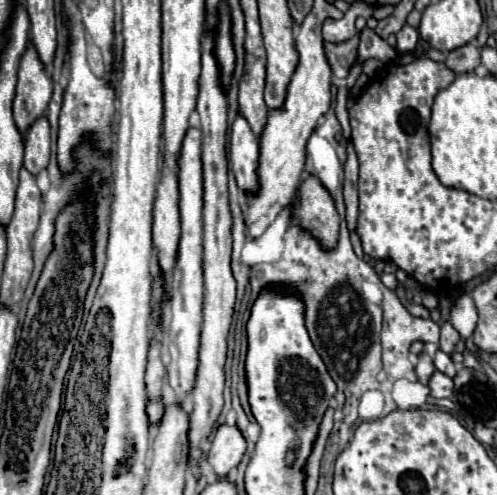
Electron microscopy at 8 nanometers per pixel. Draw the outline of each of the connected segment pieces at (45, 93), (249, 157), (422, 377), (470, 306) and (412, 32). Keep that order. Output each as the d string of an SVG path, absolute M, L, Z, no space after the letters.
M27 46L21 56L19 72L17 72L17 92L13 100L13 118L21 134L45 114L47 104L53 94L53 80L45 70L35 46Z
M239 114L231 126L229 140L229 162L241 190L257 190L257 156L259 156L259 138L253 136L247 120Z
M421 354L419 356L419 364L417 364L415 372L417 372L417 378L419 378L421 384L427 384L429 382L429 378L435 372L435 366L433 366L433 362L431 362L431 358L427 354Z
M469 294L457 298L451 308L451 324L461 334L461 338L469 338L477 326L477 308Z
M403 26L399 32L397 32L397 46L395 50L399 54L413 54L415 48L417 48L417 42L419 42L419 36L417 36L417 30L413 26Z

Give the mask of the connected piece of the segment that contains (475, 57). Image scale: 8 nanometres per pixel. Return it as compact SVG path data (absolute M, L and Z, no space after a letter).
M465 44L449 52L445 64L457 74L465 74L465 72L473 72L479 66L479 58L481 58L479 48L475 44Z

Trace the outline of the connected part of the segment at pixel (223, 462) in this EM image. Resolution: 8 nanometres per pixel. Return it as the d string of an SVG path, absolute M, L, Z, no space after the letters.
M219 426L217 434L213 438L213 446L209 450L209 464L215 470L217 478L227 478L227 474L237 468L237 464L241 462L243 454L245 454L245 438L241 436L241 432L235 426Z

